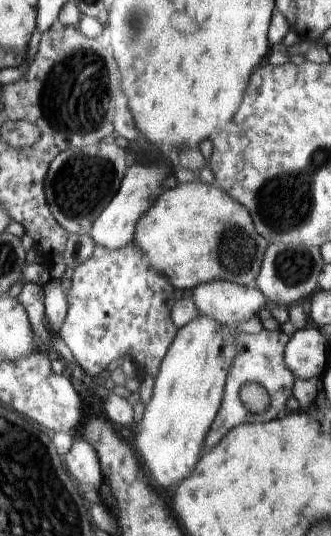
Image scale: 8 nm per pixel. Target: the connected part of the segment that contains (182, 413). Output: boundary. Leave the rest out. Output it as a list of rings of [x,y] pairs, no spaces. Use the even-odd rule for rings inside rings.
[[[200,316],[178,329],[169,345],[135,436],[141,461],[147,463],[145,467],[157,485],[168,489],[175,481],[185,479],[195,467],[201,445],[222,403],[227,373],[237,355],[235,333],[238,332],[236,327]]]

